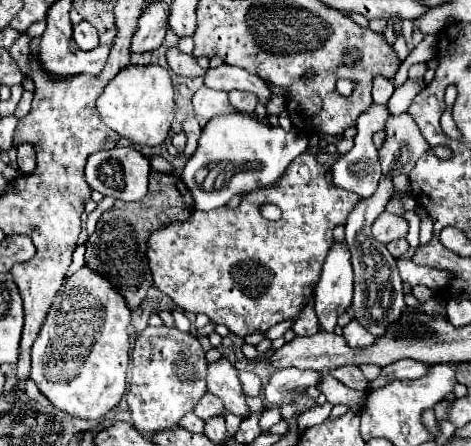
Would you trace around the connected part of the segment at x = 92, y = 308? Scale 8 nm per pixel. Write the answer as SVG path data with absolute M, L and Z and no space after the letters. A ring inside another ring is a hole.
M81 267L57 293L57 299L33 343L31 351L31 379L39 391L61 411L79 419L99 419L107 415L125 393L125 373L129 363L129 327L131 311L125 307L125 299L113 291L107 279L101 279L95 271Z

